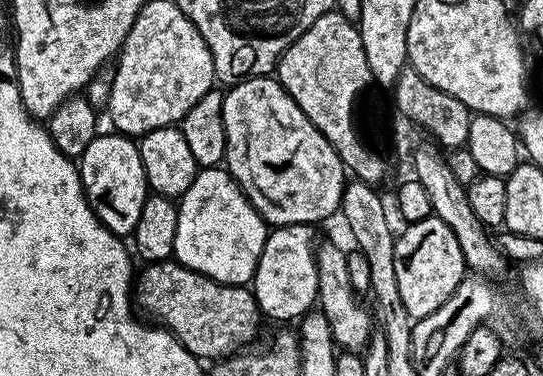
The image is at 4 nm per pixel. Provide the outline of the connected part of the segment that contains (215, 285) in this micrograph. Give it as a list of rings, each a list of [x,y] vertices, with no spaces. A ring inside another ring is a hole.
[[[175,259],[155,261],[144,266],[145,270],[138,272],[135,277],[132,296],[138,310],[146,313],[144,316],[160,328],[168,329],[169,334],[176,339],[187,351],[191,351],[198,359],[213,357],[224,359],[238,351],[244,350],[257,337],[257,328],[263,322],[263,314],[253,297],[252,288],[244,285],[225,285],[221,281],[211,279],[202,273],[191,271]]]

